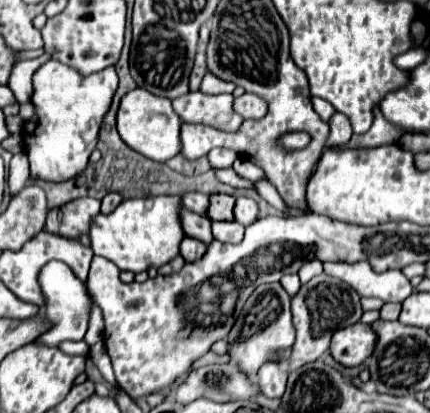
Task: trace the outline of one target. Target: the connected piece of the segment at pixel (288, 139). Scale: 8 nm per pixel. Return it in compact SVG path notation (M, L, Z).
M288 133L280 139L280 145L284 149L302 149L310 143L310 137L306 133Z

